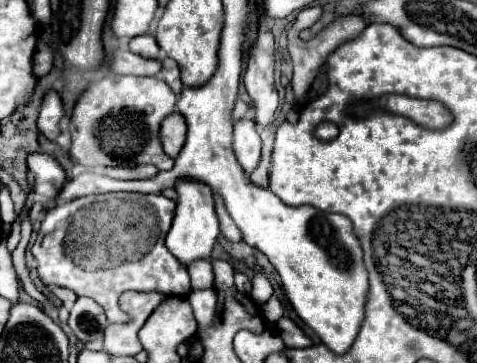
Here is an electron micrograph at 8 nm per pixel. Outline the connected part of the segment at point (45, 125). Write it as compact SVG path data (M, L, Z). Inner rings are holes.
M49 90L41 102L41 110L39 110L39 118L37 118L39 132L45 138L55 140L59 134L59 120L63 116L65 116L65 106L63 106L59 94L55 90Z

